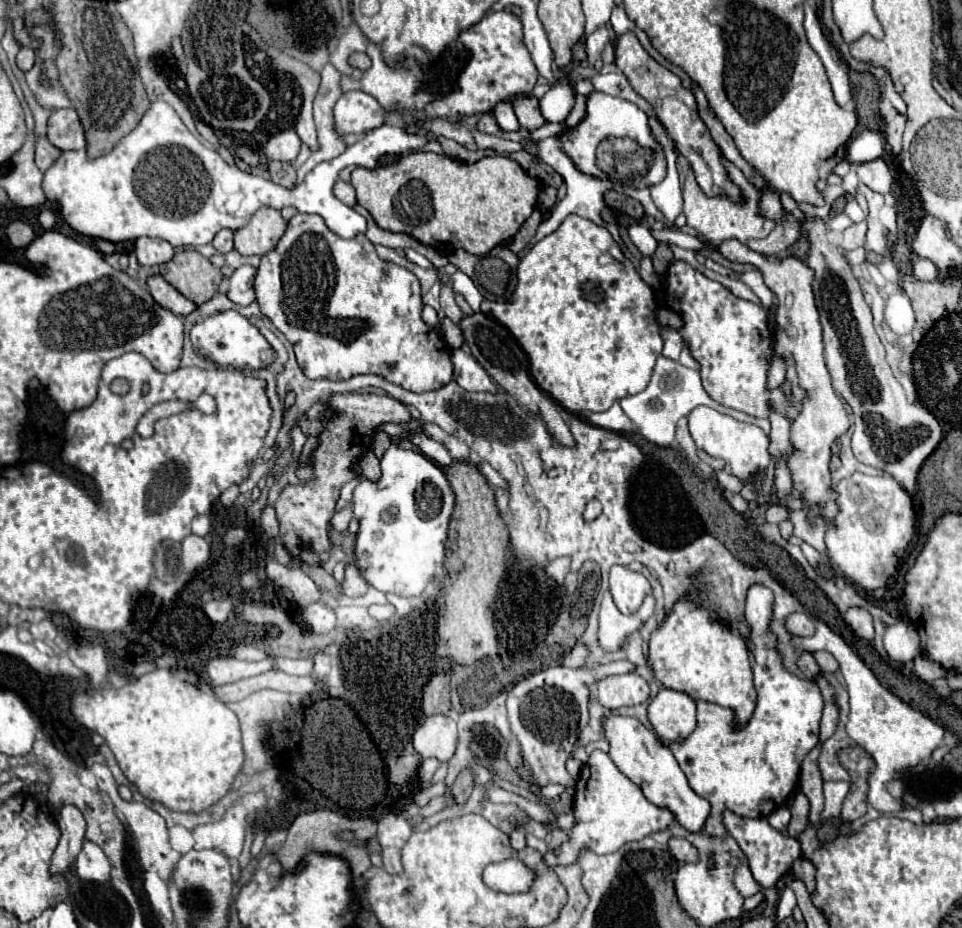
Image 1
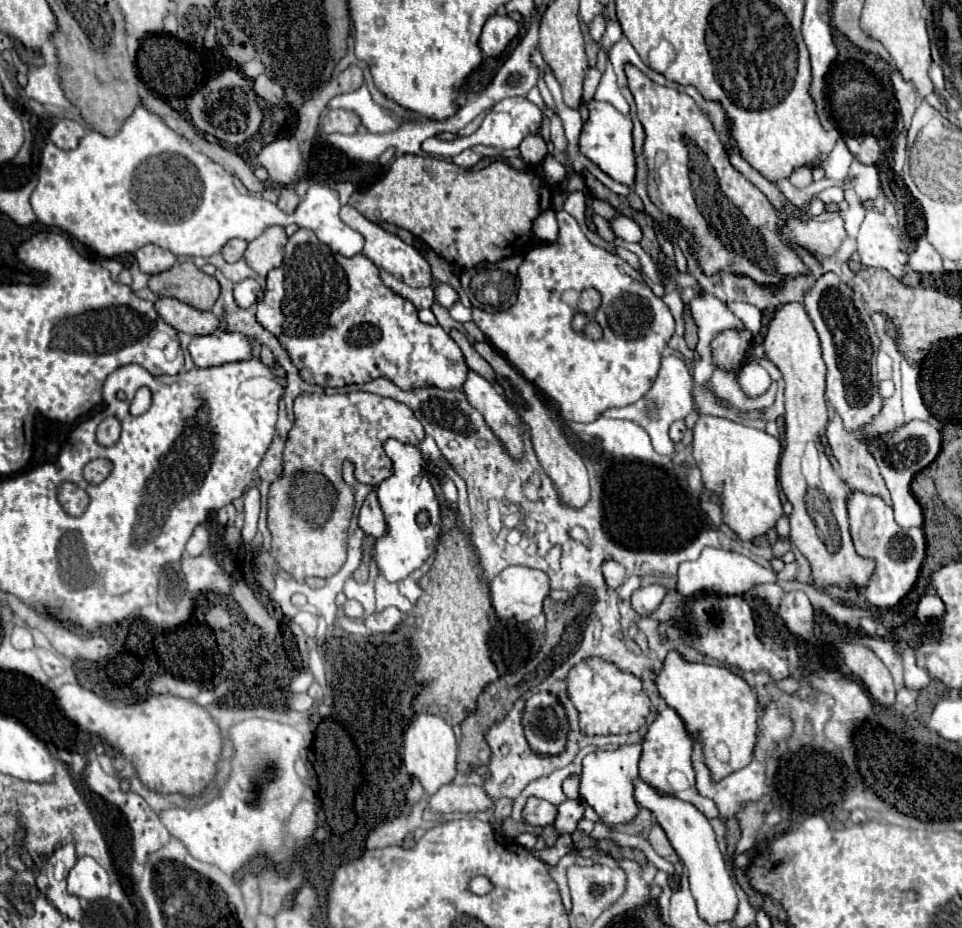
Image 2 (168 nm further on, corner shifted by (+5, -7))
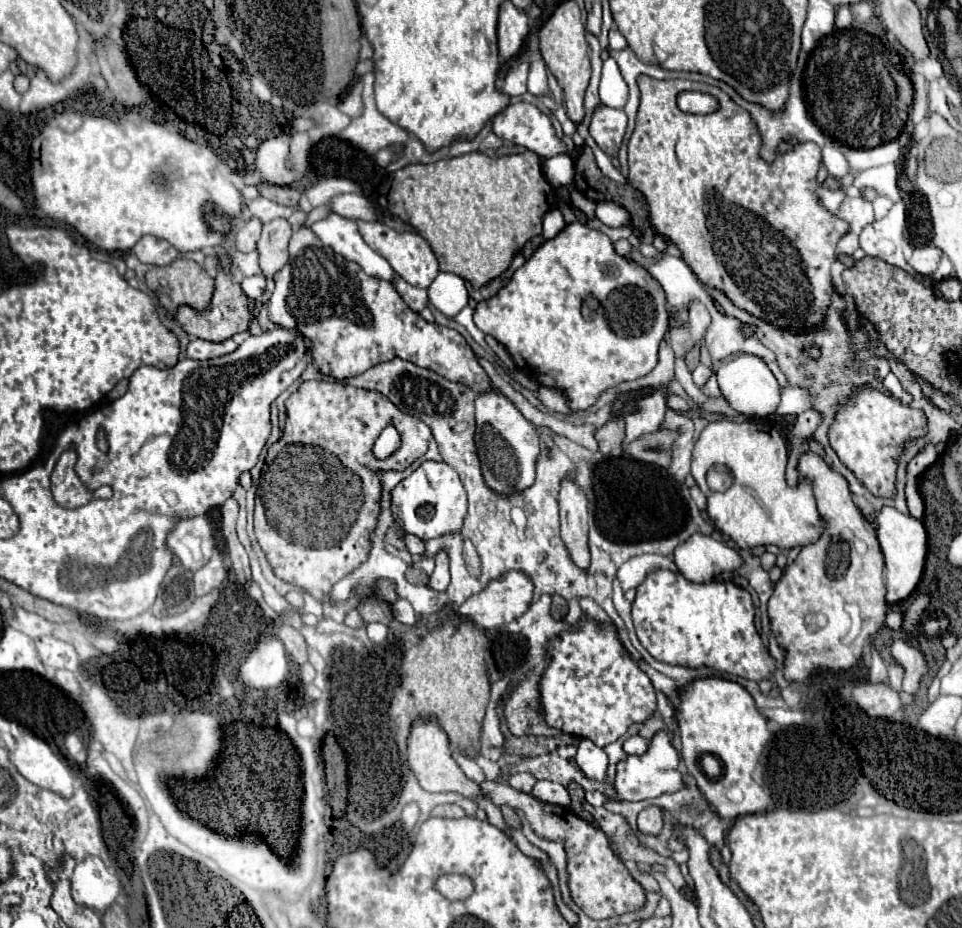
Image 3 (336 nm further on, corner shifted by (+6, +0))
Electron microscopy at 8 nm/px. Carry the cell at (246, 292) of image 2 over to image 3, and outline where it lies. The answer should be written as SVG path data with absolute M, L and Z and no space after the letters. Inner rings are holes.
M263 276L243 278L241 288L243 288L243 292L245 292L245 296L247 296L247 298L257 300L257 298L261 298L261 294L263 294L263 290L265 290L265 278L263 278Z

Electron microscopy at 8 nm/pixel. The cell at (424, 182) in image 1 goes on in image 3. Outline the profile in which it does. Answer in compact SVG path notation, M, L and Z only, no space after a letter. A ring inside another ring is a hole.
M529 150L501 158L473 152L445 158L435 164L409 164L393 172L380 186L377 204L411 224L429 242L443 272L453 272L463 280L469 280L473 288L481 288L509 268L511 258L527 240L541 234L541 218L553 206L553 188L543 178L541 158Z

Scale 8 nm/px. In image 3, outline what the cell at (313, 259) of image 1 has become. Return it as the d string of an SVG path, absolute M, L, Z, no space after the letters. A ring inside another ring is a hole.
M307 226L297 228L291 236L289 262L275 274L275 290L267 302L267 312L269 312L269 320L275 322L277 326L305 334L305 338L313 342L313 346L309 348L313 366L321 370L321 374L331 376L335 380L353 378L381 362L403 358L421 368L429 368L441 374L443 378L449 378L451 382L461 382L463 386L469 386L471 390L477 390L479 394L491 388L491 382L485 370L479 366L471 346L469 346L469 358L467 358L465 338L457 330L425 322L407 304L403 310L403 298L397 294L391 282L367 276L361 270L361 266L341 258L339 254L329 250L329 246L323 246L321 240L315 236L315 232Z

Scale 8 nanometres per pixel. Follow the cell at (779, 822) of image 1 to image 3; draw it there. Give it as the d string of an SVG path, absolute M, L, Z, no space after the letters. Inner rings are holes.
M719 676L695 678L679 692L675 720L683 744L681 756L687 770L697 780L705 798L717 808L721 818L761 814L775 808L773 798L767 796L765 790L751 778L751 772L759 762L759 754L769 740L767 720L755 706L753 696L741 684ZM703 754L713 754L721 760L723 772L719 778L713 780L701 770L699 762Z

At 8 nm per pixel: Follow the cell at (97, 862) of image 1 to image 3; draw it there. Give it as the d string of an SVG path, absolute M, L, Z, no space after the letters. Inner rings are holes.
M87 856L75 866L71 876L71 894L77 904L103 912L115 902L119 892L119 878L105 868L99 856Z

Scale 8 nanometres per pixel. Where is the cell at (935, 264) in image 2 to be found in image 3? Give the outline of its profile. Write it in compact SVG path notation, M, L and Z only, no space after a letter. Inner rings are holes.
M927 244L927 246L917 246L913 250L913 256L909 260L909 264L919 272L919 274L933 274L937 270L941 258L941 250L937 250L935 246Z

